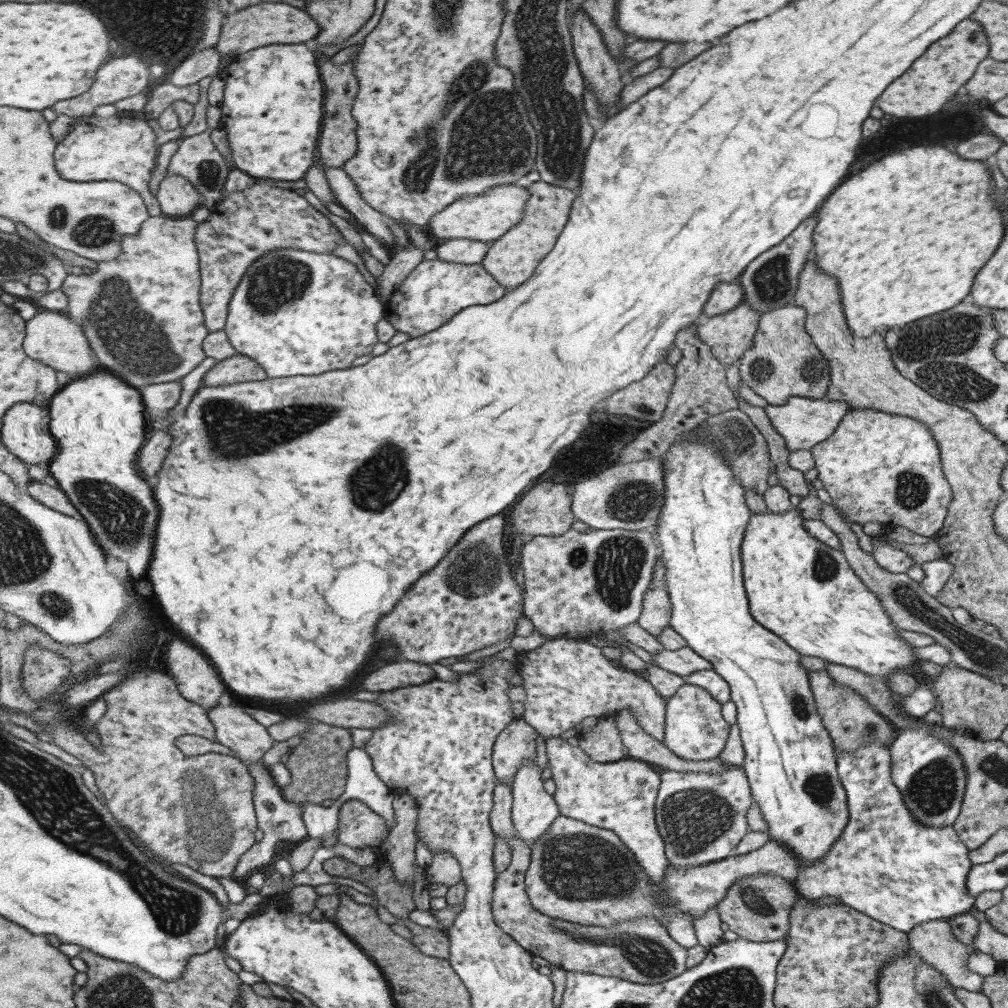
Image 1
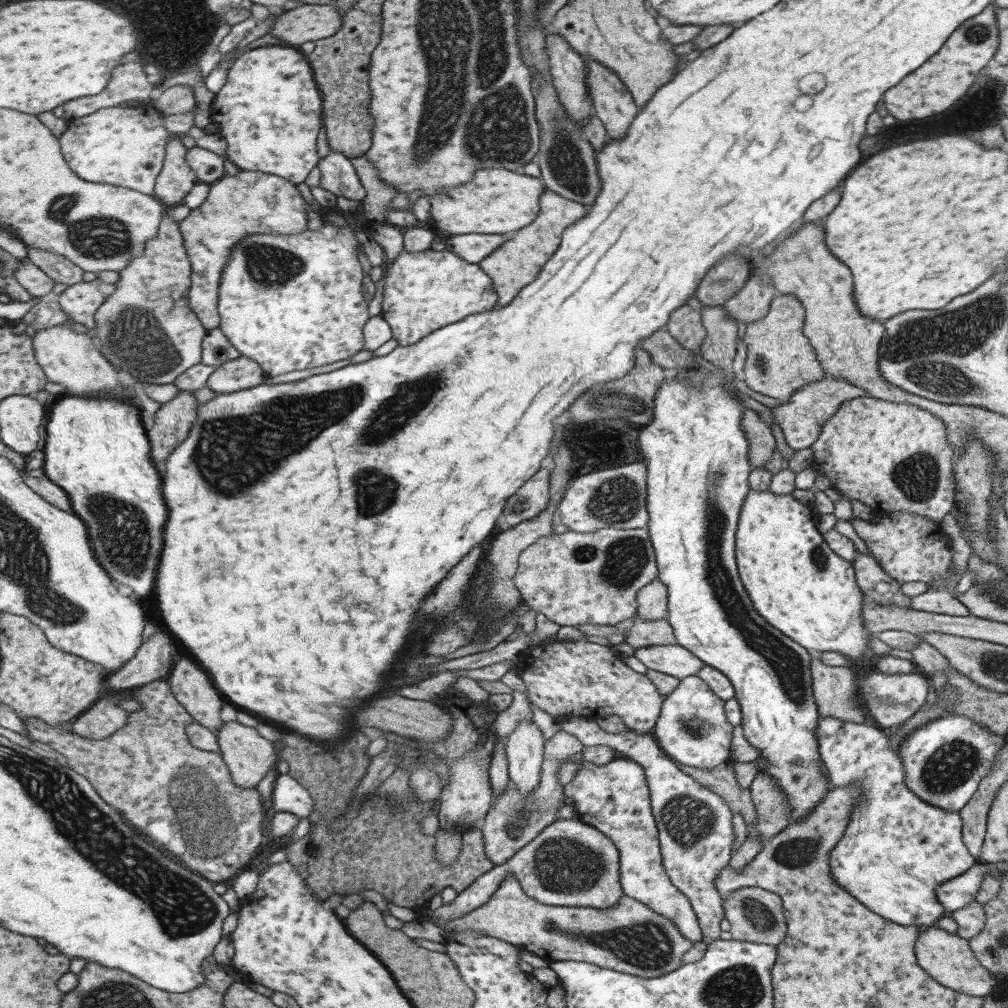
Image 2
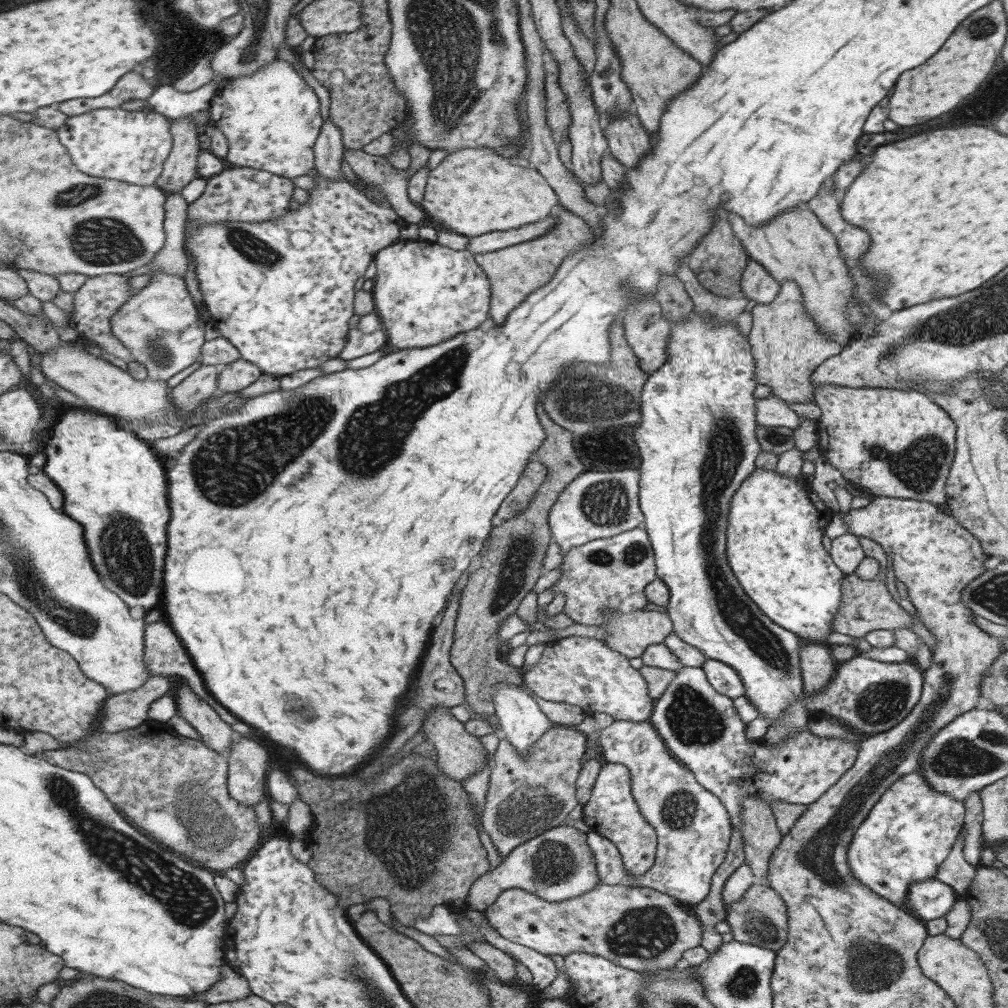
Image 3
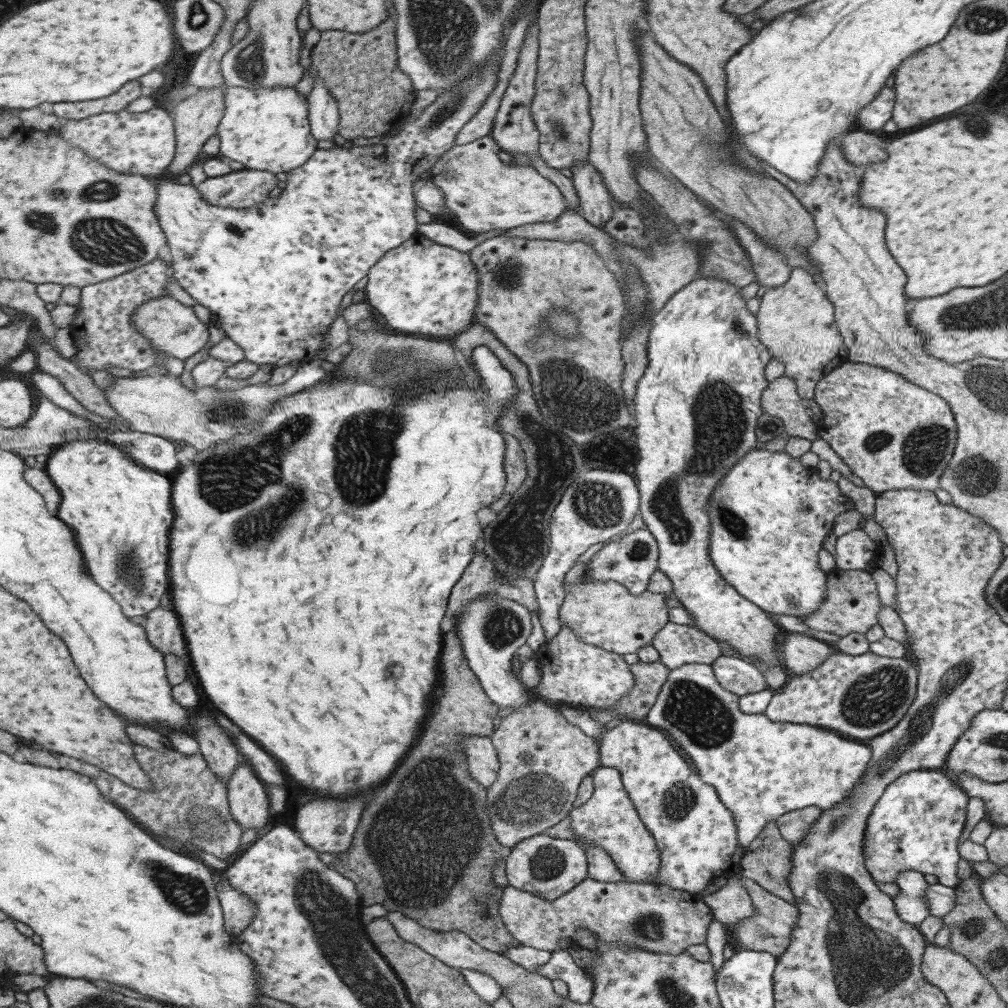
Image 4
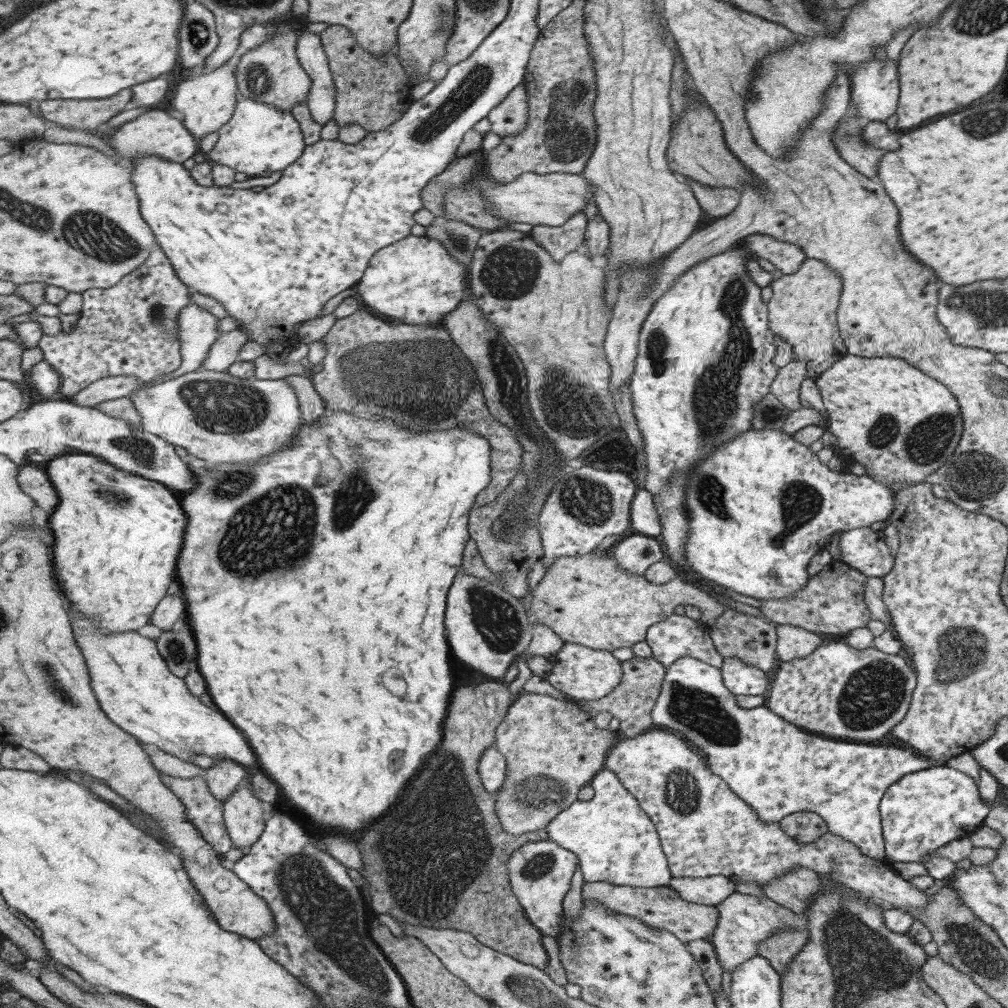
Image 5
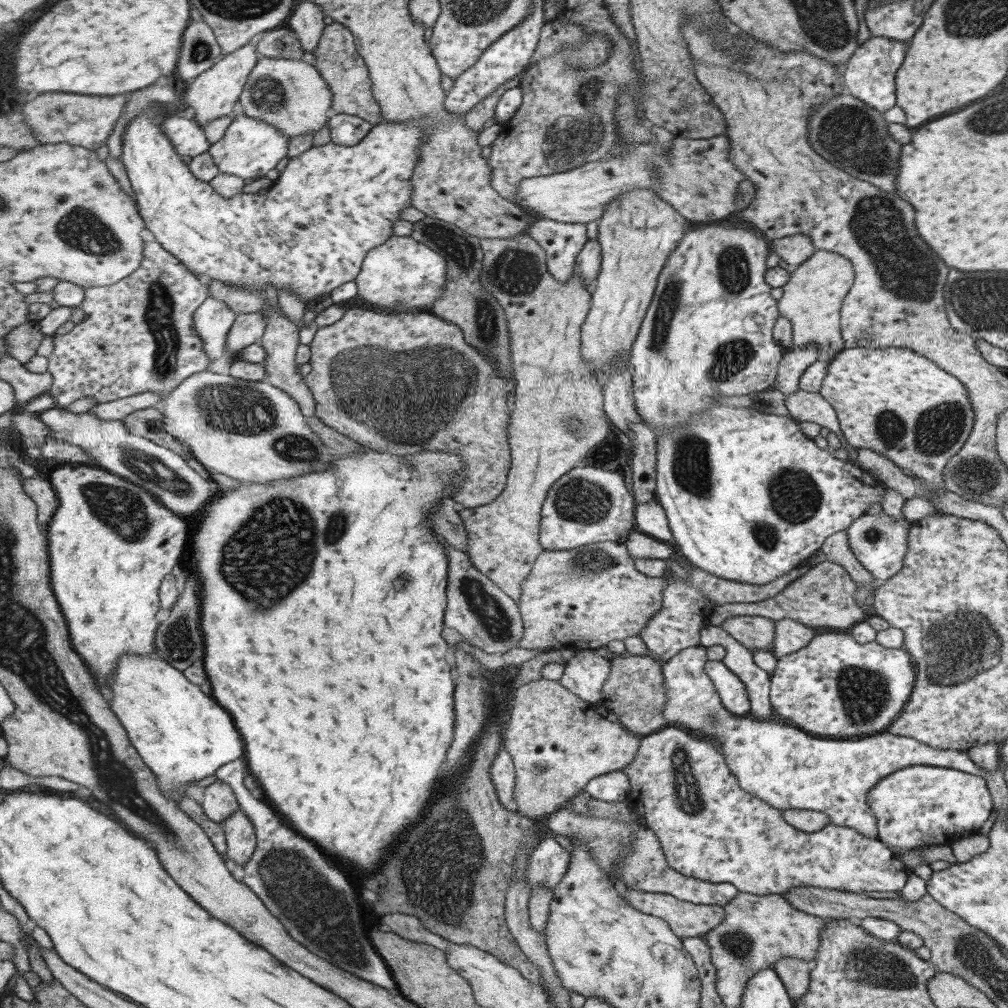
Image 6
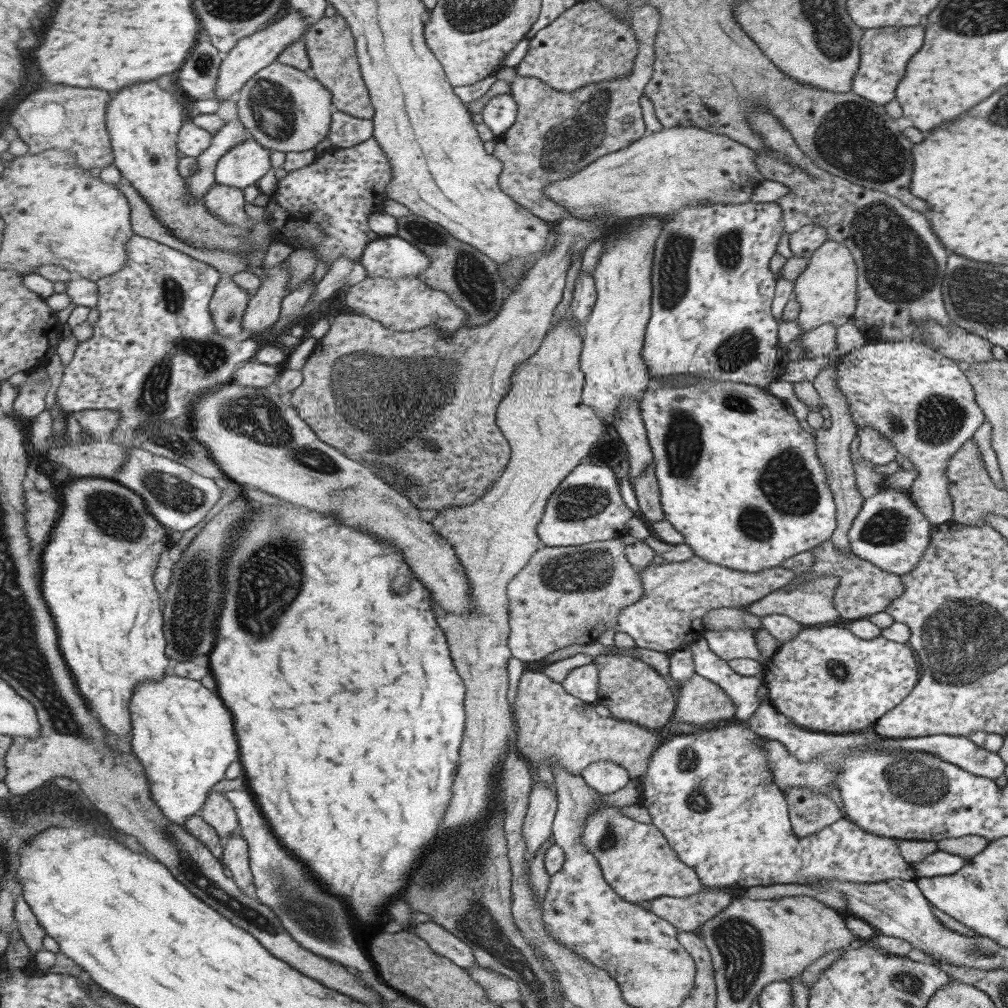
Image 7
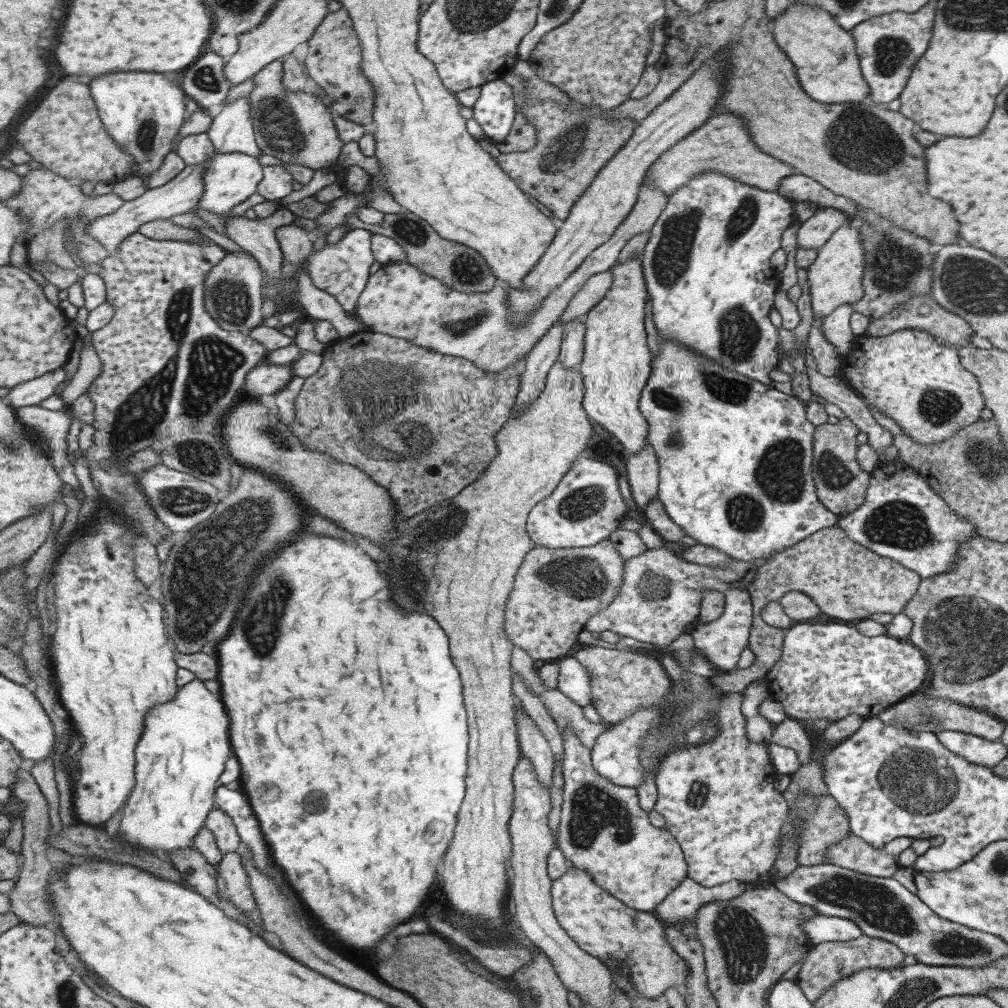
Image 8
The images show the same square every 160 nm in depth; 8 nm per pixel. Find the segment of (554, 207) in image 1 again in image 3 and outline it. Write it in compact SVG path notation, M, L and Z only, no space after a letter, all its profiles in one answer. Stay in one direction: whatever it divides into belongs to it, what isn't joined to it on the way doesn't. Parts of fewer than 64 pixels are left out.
M560 205L555 206L552 214L556 217L554 225L545 234L503 250L475 255L478 265L483 267L492 284L490 316L495 324L506 324L517 306L551 280L557 266L565 260L565 255L588 247L593 241L591 229L580 217Z

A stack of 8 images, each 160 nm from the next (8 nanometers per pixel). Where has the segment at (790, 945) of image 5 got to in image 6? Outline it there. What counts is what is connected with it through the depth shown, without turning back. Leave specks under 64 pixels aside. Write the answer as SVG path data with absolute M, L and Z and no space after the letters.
M781 957L774 962L772 969L785 988L792 1002L799 1000L807 992L811 965L795 957Z

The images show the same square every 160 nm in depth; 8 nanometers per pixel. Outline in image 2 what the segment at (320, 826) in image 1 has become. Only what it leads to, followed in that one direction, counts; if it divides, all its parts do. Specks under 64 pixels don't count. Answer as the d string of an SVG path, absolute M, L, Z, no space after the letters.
M279 774L275 780L274 788L271 794L271 810L268 812L269 818L272 818L272 815L275 812L291 812L296 814L299 818L310 818L310 816L315 812L318 812L317 802L311 796L311 793L308 791L308 786L303 786L297 779L287 774Z

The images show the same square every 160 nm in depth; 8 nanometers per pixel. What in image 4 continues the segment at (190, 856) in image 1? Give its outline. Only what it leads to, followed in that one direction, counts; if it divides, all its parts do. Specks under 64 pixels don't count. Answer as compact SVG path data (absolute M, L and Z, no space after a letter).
M134 744L137 759L151 777L153 790L135 788L121 779L88 762L53 754L61 769L77 772L93 779L106 797L124 806L147 830L163 837L191 842L207 853L223 860L234 860L242 851L244 828L234 819L228 798L228 783L211 772L209 763L200 750L192 755L183 754L166 745L160 749Z

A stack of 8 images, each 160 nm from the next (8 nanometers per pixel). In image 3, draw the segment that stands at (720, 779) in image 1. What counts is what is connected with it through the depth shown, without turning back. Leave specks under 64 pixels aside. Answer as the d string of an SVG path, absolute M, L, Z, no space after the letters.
M614 720L597 731L596 743L603 762L623 765L629 770L631 792L642 817L654 828L656 851L651 868L637 877L625 875L620 855L613 844L589 830L587 842L594 852L601 885L647 887L694 905L709 892L715 869L724 859L732 833L730 816L721 801L705 790L666 749L648 721Z

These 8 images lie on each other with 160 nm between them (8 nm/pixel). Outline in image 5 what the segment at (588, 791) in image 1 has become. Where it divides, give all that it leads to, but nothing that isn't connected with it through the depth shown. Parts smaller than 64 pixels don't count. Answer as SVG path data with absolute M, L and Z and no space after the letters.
M603 769L589 782L592 797L586 802L575 803L559 813L547 825L548 838L565 850L571 850L579 857L579 868L585 883L603 881L612 885L627 885L637 888L651 888L667 885L670 872L651 819L639 808L637 801L619 782L611 770Z

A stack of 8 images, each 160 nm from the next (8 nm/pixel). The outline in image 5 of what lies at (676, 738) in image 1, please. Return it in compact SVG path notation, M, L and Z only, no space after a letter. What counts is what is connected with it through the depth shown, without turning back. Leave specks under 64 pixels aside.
M682 656L666 667L650 717L653 724L671 728L694 750L702 752L709 771L724 780L729 790L750 806L761 822L778 823L784 816L794 812L814 812L823 819L831 834L848 840L861 854L877 860L886 858L878 813L884 790L899 777L945 764L943 761L925 758L911 749L870 745L868 742L838 740L814 734L785 722L765 705L744 709L737 706L734 695L722 683L720 669L688 656Z

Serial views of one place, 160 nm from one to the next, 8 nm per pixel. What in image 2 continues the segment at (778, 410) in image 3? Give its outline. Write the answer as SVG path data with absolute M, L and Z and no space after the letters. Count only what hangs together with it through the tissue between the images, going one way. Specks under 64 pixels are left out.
M744 409L740 426L748 442L748 463L751 467L764 466L774 451L774 440L771 429L759 418L758 412Z

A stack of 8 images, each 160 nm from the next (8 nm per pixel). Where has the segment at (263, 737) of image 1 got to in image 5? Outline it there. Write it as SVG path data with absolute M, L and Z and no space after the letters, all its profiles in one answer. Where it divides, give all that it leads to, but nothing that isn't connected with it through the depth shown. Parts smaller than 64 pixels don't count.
M250 783L247 787L236 790L224 803L224 819L231 835L234 846L247 851L251 848L264 833L265 828L265 808L264 802L250 788Z

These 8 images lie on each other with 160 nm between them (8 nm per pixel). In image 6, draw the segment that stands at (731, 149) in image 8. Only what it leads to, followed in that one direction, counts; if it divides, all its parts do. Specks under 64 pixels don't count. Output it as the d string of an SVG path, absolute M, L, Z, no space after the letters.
M675 135L667 151L659 149L656 142L637 144L631 151L589 162L578 169L562 173L553 173L542 177L526 178L521 182L520 206L529 211L532 216L547 218L555 222L585 223L597 221L603 214L603 209L614 201L615 197L625 194L634 188L653 189L667 204L670 204L681 217L692 223L711 223L719 219L726 219L739 206L735 205L737 185L744 180L744 174L731 164L729 159L728 138L717 135L708 139L693 139L691 135Z

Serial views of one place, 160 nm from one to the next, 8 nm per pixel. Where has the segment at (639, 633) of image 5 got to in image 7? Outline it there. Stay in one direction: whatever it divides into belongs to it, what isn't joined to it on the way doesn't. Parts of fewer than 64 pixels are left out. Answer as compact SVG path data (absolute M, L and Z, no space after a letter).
M619 538L590 542L578 547L543 547L508 586L511 601L510 638L508 645L515 658L525 662L541 661L553 650L571 644L593 643L607 630L617 633L617 615L622 608L637 602L643 594L638 571L627 563L624 544Z

